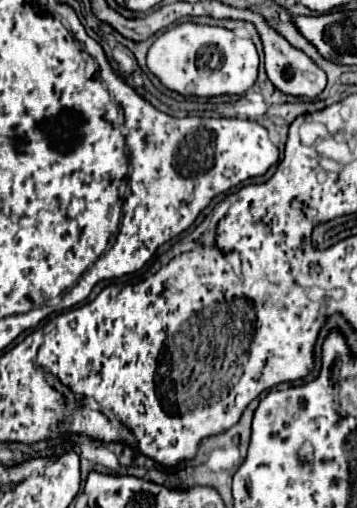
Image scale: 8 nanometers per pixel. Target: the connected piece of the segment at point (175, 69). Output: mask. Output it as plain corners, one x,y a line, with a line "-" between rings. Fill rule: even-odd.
187,21
167,29
153,41
147,53
147,67
167,89
181,95
239,95
257,81
259,53
251,39
239,39
231,29

